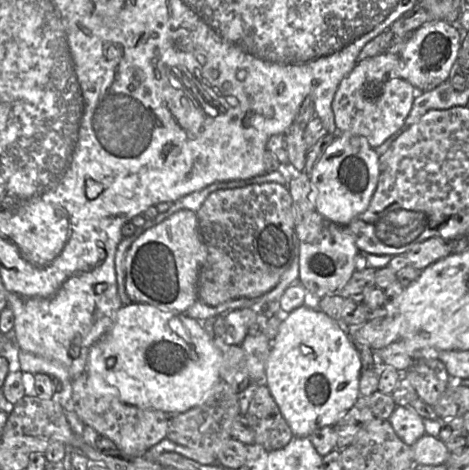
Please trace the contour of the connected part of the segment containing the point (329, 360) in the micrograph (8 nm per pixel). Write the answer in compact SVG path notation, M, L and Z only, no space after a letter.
M302 305L284 315L271 342L265 385L293 436L308 438L318 428L334 426L355 404L362 364L348 334L320 309Z

